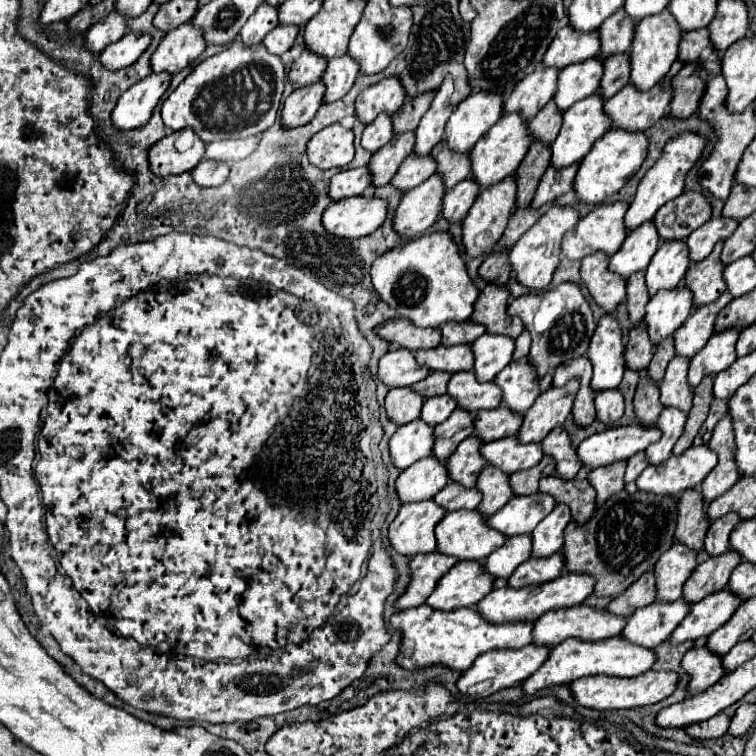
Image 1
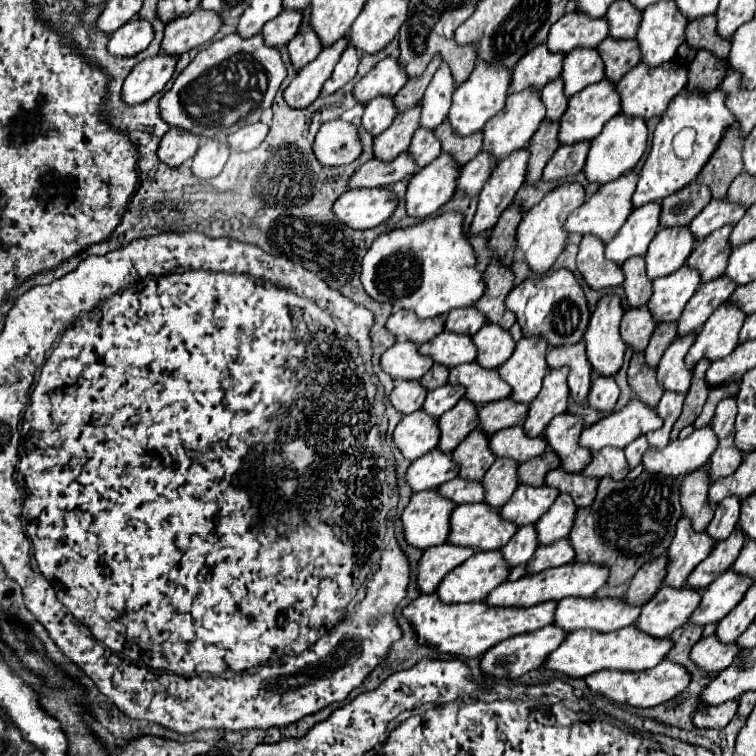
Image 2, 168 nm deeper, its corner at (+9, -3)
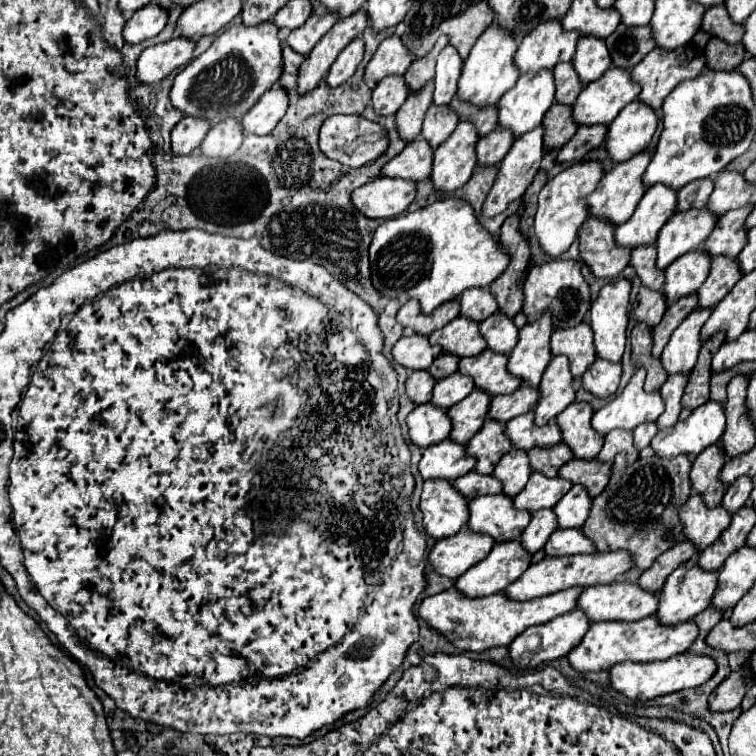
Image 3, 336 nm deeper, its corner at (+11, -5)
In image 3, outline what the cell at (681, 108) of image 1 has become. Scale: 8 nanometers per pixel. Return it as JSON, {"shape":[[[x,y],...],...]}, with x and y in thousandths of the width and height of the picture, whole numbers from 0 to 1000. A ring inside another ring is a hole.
{"shape":[[[939,50],[931,66],[931,77],[937,93],[974,93],[984,79],[984,61],[981,58],[963,61],[950,50]]]}

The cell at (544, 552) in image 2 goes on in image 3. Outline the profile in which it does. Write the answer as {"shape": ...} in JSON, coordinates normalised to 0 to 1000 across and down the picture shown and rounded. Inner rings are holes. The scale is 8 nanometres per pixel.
{"shape":[[[757,698],[757,701],[735,701],[725,712],[720,730],[728,738],[759,735],[759,733],[783,733],[786,722],[783,722],[783,717],[778,717],[778,712],[772,712],[767,698]]]}

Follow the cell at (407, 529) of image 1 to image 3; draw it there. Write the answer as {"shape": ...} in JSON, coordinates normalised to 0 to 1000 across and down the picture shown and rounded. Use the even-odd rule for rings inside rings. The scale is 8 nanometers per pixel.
{"shape":[[[563,635],[556,656],[556,677],[561,680],[561,688],[558,688],[561,704],[574,714],[585,714],[608,704],[608,698],[619,688],[619,677],[614,675],[616,667],[619,661],[608,659],[608,653],[603,653],[603,648],[595,643],[593,635]]]}

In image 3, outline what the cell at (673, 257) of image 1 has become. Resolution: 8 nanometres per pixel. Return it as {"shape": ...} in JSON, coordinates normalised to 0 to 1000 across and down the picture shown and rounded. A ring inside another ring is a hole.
{"shape":[[[931,275],[894,280],[870,310],[868,354],[878,357],[878,352],[905,339],[907,333],[923,331],[931,323],[931,315],[937,315],[942,307],[947,291],[950,288],[942,288]]]}

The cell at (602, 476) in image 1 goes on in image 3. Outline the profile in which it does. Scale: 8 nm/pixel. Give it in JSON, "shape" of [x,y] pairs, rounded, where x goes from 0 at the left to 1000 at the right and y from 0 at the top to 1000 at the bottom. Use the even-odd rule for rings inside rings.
{"shape":[[[810,569],[810,574],[799,577],[799,590],[791,601],[791,608],[810,614],[817,598],[828,598],[831,616],[844,608],[844,595],[836,590],[836,574],[825,574],[825,569]]]}

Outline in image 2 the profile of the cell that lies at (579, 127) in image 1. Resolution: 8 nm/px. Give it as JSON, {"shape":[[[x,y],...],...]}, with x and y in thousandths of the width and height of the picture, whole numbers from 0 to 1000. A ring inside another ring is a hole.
{"shape":[[[794,106],[778,114],[754,130],[751,146],[741,156],[741,190],[786,185],[799,164],[817,148],[817,119],[807,106]]]}

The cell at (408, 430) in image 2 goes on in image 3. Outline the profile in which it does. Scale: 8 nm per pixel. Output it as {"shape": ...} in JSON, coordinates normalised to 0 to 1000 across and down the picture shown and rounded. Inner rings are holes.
{"shape":[[[569,532],[550,537],[540,548],[537,561],[540,561],[540,577],[545,587],[553,593],[566,593],[571,587],[579,587],[582,582],[590,582],[598,569],[590,542],[582,542]]]}

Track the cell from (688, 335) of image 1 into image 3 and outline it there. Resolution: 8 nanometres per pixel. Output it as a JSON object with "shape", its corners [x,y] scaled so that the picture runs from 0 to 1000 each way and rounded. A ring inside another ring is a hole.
{"shape":[[[944,341],[939,349],[939,362],[931,370],[931,378],[923,381],[923,405],[921,410],[931,410],[947,405],[968,378],[981,368],[979,357],[974,357],[974,344],[968,341]]]}

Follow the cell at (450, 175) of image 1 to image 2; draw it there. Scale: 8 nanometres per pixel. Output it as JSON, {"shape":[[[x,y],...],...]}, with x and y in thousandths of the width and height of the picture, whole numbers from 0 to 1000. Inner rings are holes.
{"shape":[[[590,159],[585,167],[579,167],[577,180],[585,188],[585,198],[598,204],[608,214],[608,220],[622,214],[638,196],[638,175],[627,175],[627,180],[601,180]]]}

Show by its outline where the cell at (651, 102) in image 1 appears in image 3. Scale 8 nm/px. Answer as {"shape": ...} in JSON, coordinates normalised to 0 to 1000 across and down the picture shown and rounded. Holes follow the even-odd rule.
{"shape":[[[907,58],[902,63],[894,63],[889,69],[878,69],[873,63],[865,63],[862,69],[857,69],[852,74],[852,79],[836,90],[836,106],[849,116],[844,132],[852,135],[854,140],[860,140],[862,146],[873,146],[878,130],[902,108],[902,106],[913,106],[921,103],[926,95],[931,93],[931,69]]]}

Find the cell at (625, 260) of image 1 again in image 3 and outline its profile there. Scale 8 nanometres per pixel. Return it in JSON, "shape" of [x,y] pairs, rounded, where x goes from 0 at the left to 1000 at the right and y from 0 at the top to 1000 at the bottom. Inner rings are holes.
{"shape":[[[862,246],[862,251],[854,251],[854,257],[849,259],[849,267],[841,272],[841,280],[836,283],[836,288],[815,299],[815,307],[812,307],[815,323],[823,328],[844,328],[844,325],[865,323],[873,302],[892,283],[892,275],[894,275],[894,251],[884,251],[881,246]]]}

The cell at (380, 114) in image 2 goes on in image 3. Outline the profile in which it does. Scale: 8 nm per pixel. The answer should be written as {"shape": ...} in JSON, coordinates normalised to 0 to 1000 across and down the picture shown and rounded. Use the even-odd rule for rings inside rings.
{"shape":[[[516,101],[500,108],[492,119],[492,143],[503,153],[516,153],[526,148],[537,130],[540,119],[534,119],[534,106],[529,101]]]}

